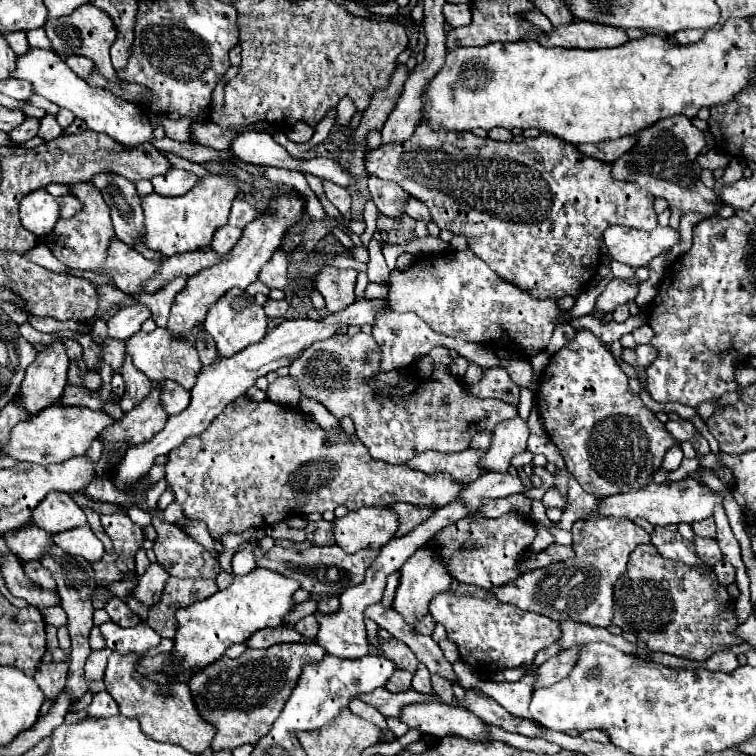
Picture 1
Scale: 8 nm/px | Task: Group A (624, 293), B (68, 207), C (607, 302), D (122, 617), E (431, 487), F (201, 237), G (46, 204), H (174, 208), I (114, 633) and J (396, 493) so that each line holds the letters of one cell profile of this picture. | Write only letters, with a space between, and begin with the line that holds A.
A C
B
D
E J
F H
G
I

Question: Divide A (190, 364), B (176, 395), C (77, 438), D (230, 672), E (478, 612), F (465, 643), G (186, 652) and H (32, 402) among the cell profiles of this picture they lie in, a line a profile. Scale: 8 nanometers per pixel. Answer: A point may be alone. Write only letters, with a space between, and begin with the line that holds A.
A
B
C
D
E F
G
H

